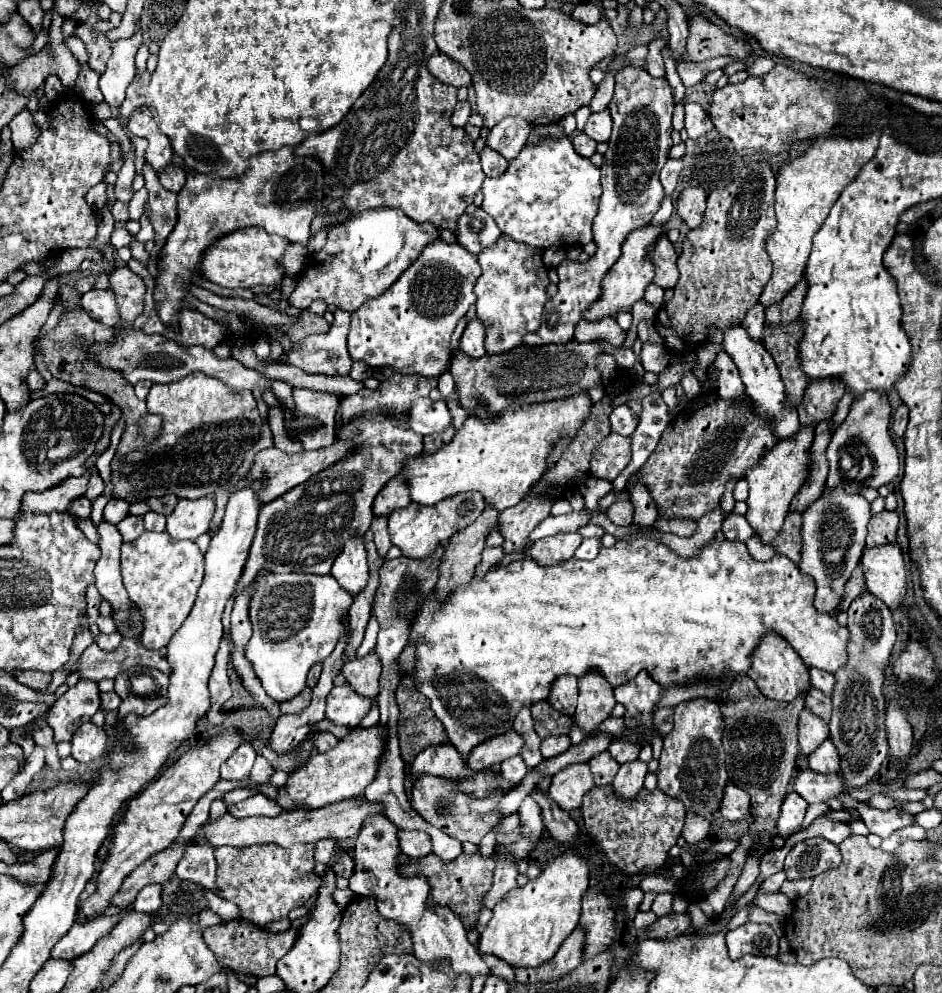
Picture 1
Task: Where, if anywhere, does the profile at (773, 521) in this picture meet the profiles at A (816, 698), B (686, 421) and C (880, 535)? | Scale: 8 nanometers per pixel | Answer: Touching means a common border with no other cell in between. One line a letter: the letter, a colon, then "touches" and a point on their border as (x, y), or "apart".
A: apart
B: touches (760, 458)
C: apart

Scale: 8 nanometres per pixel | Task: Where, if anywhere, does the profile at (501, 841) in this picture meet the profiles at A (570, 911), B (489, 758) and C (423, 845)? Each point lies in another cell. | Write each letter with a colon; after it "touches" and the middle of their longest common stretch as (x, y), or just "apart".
A: touches (505, 897)
B: apart
C: apart

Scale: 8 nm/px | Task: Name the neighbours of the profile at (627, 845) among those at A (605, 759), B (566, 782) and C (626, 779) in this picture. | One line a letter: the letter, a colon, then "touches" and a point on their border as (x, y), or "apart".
A: touches (603, 785)
B: touches (584, 796)
C: touches (623, 799)

